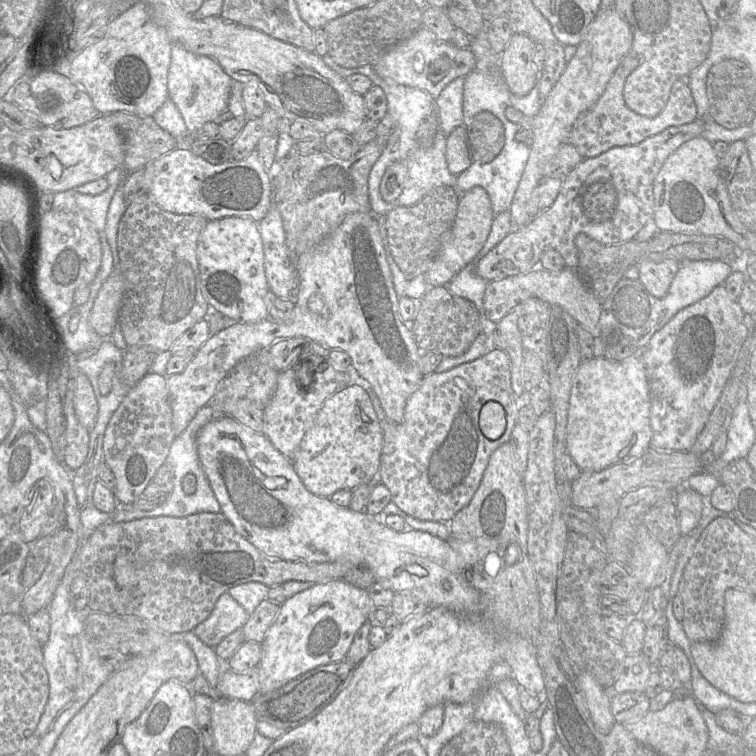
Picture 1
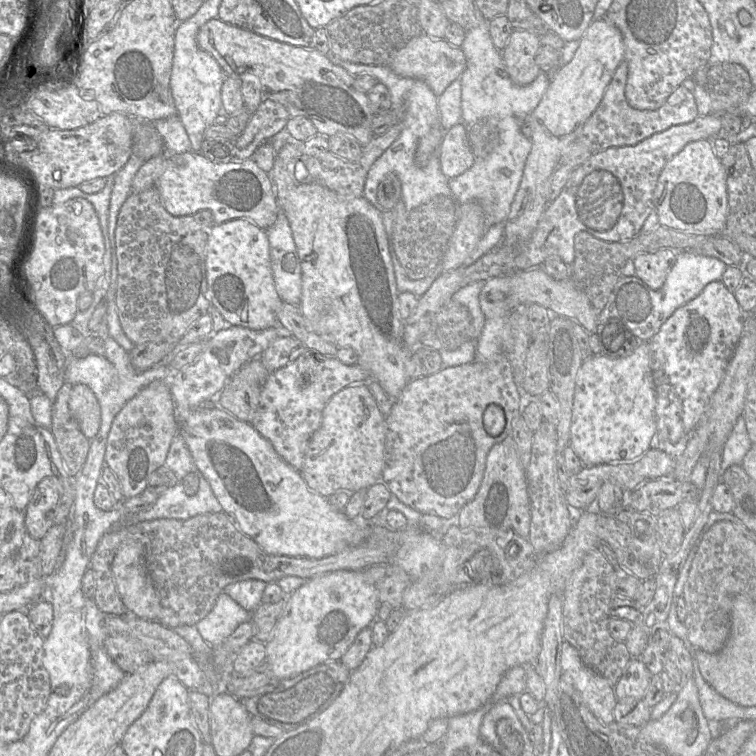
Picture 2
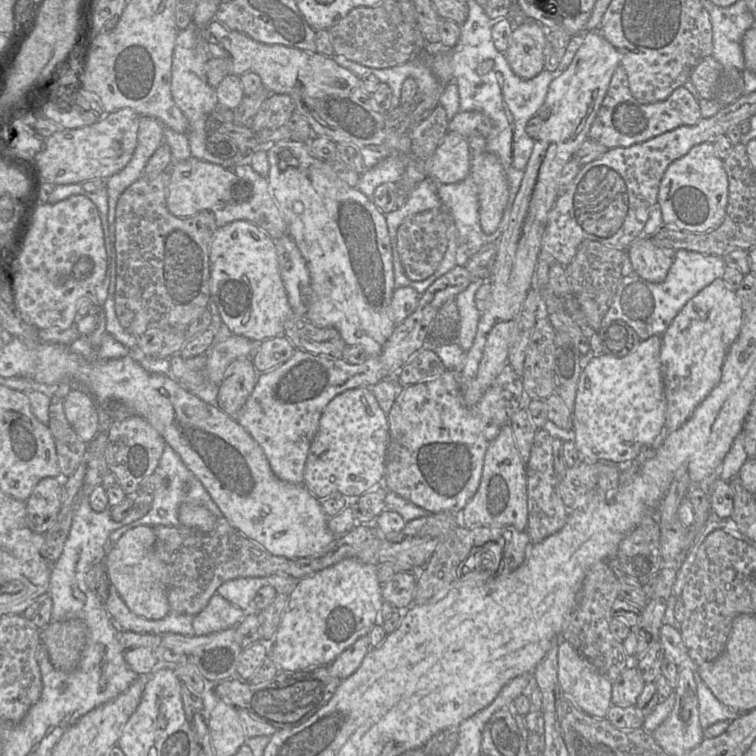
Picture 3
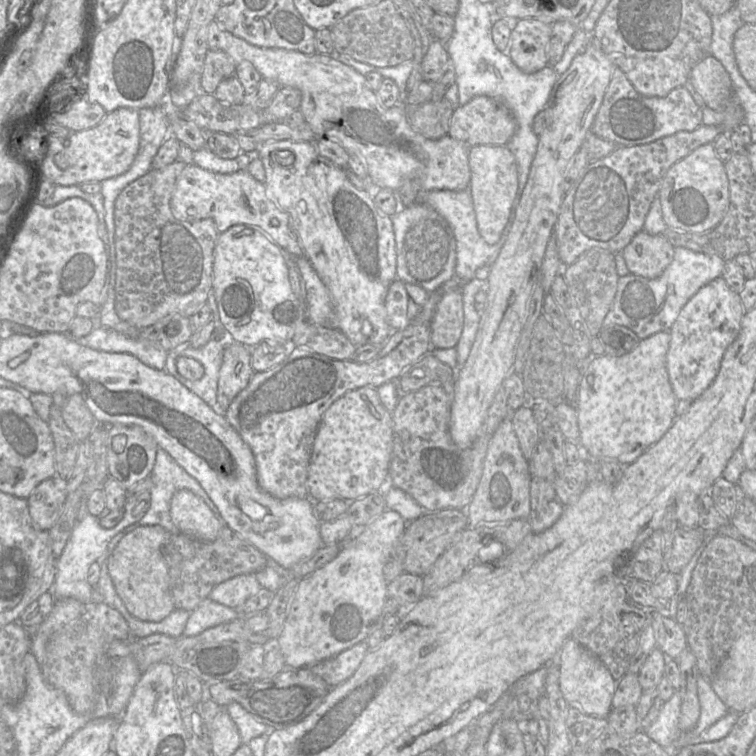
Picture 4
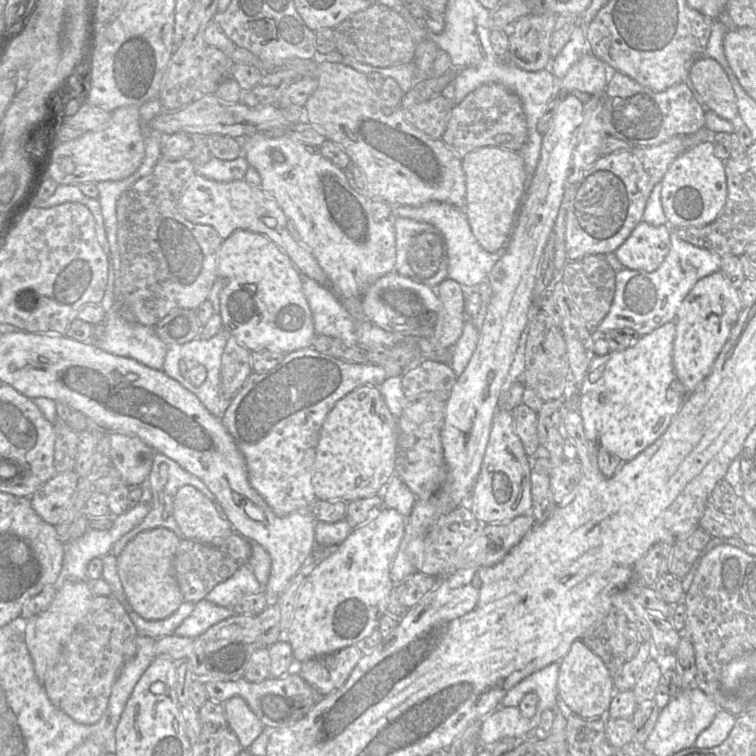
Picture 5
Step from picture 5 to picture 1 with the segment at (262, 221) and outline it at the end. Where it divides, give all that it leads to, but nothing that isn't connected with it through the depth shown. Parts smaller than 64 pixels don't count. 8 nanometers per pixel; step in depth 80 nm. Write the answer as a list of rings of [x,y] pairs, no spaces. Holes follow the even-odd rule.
[[[177,145],[169,153],[146,164],[143,170],[147,193],[159,207],[175,214],[197,215],[206,220],[240,216],[259,222],[273,202],[271,181],[257,148],[242,160],[211,164],[187,146]]]

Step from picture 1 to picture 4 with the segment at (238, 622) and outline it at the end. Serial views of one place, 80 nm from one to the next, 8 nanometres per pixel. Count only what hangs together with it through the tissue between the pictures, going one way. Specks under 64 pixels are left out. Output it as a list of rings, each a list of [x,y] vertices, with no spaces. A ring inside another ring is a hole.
[[[207,597],[191,611],[182,635],[196,636],[208,628],[233,621],[240,616],[242,615],[239,610],[229,608]]]

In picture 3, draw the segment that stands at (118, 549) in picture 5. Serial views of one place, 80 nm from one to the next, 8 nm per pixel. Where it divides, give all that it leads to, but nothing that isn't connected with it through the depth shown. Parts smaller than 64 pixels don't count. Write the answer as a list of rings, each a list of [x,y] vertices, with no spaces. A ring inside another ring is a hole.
[[[167,444],[159,460],[158,468],[165,474],[164,485],[153,492],[153,501],[148,513],[142,518],[132,522],[132,527],[140,525],[148,525],[152,527],[157,525],[176,527],[180,525],[178,520],[178,509],[183,503],[201,505],[212,512],[216,518],[222,516],[221,510],[213,501],[203,484],[185,466],[180,456],[173,450],[173,448]]]

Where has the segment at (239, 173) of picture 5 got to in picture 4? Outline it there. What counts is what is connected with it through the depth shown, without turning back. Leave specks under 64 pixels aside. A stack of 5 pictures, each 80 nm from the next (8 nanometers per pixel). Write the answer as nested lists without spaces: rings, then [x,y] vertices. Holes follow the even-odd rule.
[[[205,146],[193,152],[193,164],[208,171],[229,174],[246,170],[250,161],[255,157],[257,157],[256,150],[250,152],[241,151],[234,159],[222,159]]]

